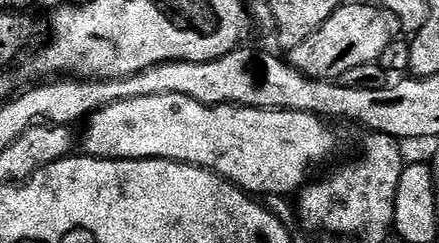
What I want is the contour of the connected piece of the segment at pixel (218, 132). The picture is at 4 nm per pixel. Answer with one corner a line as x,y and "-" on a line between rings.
182,95
119,101
90,115
84,127
86,156
94,159
170,159
176,163
190,163
192,167
213,171
254,197
289,197
300,192
310,178
309,170
327,158
337,145
329,128
332,126
327,125
320,115
260,111
257,107
232,105
209,107

